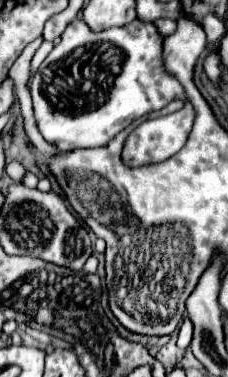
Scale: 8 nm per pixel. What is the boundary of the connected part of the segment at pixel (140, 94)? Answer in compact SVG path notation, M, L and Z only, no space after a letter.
M75 18L31 80L33 110L43 138L61 152L95 148L141 116L177 98L187 102L183 84L163 64L163 40L153 22L133 20L121 28L93 32L83 18Z

